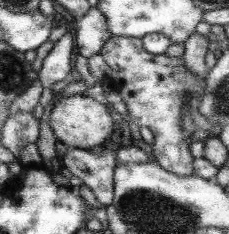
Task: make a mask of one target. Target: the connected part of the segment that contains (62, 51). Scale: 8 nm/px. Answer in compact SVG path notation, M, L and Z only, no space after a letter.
M67 32L58 41L43 60L42 68L38 73L43 89L53 91L54 83L63 81L74 69L71 65L71 55L73 55L73 35Z

